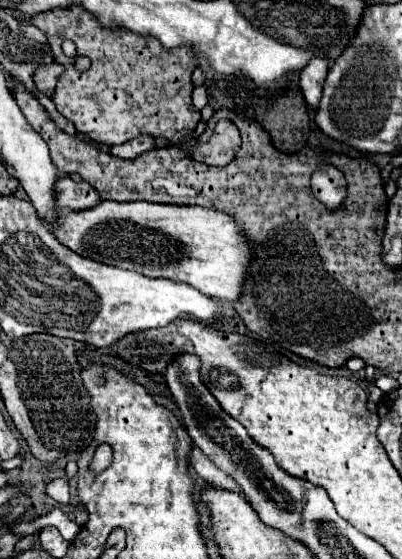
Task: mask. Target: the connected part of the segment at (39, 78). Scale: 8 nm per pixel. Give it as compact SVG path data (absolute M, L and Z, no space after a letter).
M53 62L51 66L41 66L41 68L37 68L35 74L33 74L35 88L37 88L41 94L45 94L45 96L51 98L53 92L55 92L57 78L59 78L61 72L63 72L63 66L57 64L57 62Z

